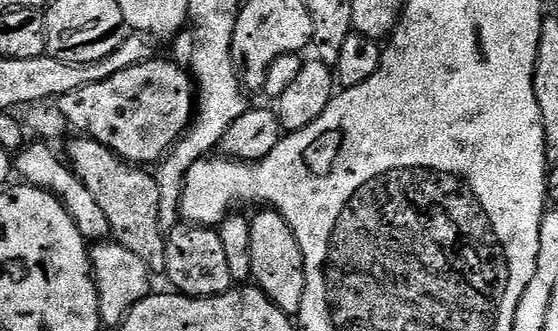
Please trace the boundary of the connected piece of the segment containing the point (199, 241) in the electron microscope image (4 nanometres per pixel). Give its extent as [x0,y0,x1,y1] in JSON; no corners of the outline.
[166,222,233,298]

